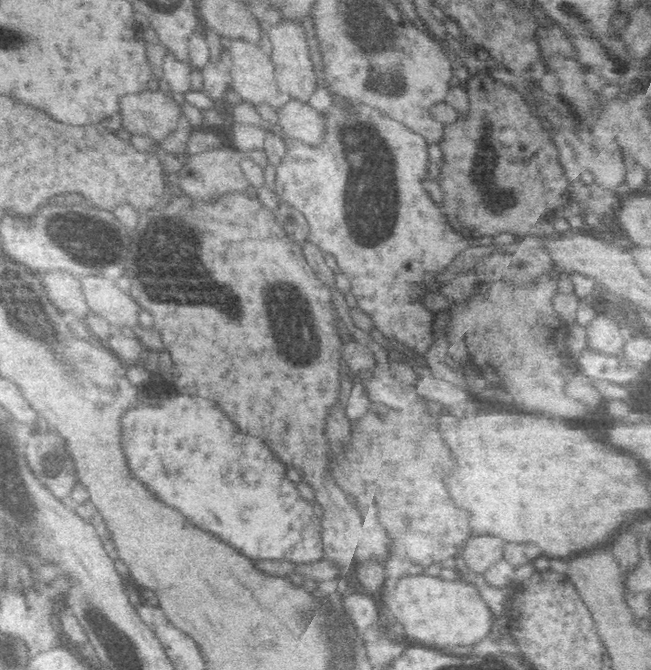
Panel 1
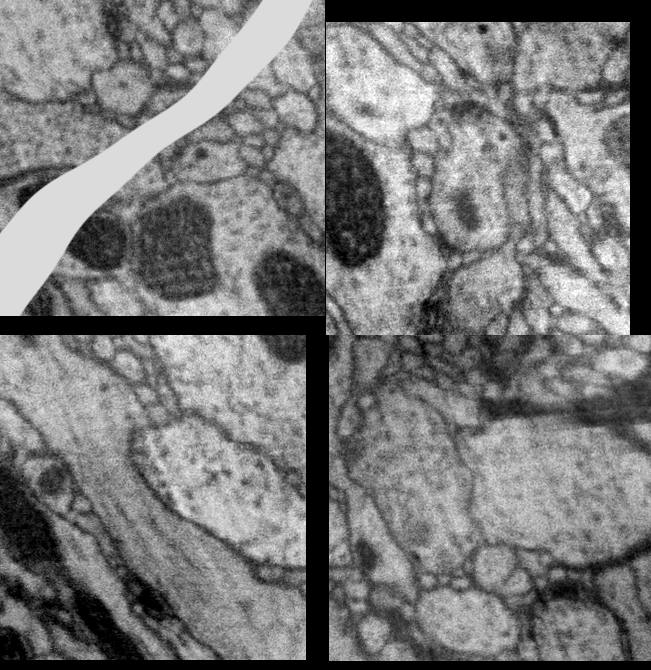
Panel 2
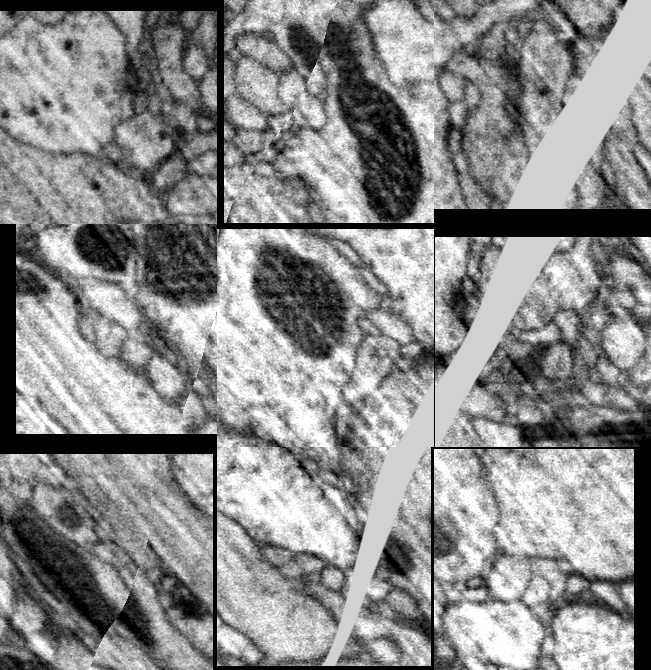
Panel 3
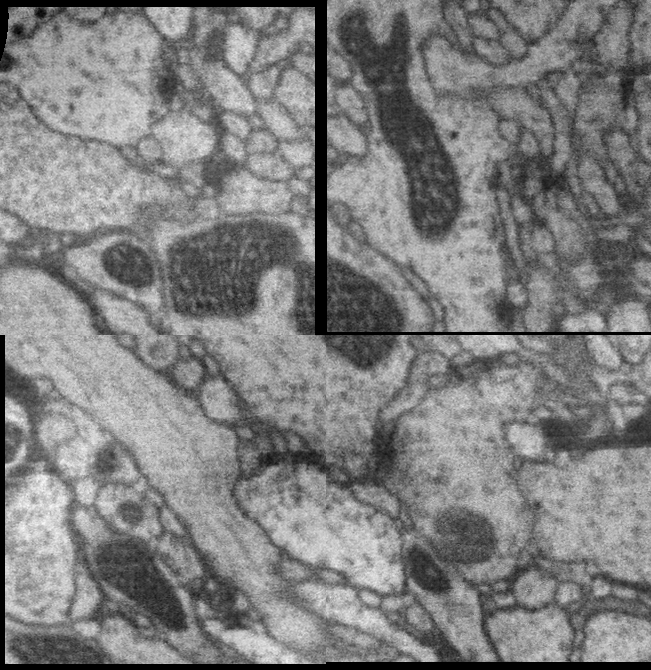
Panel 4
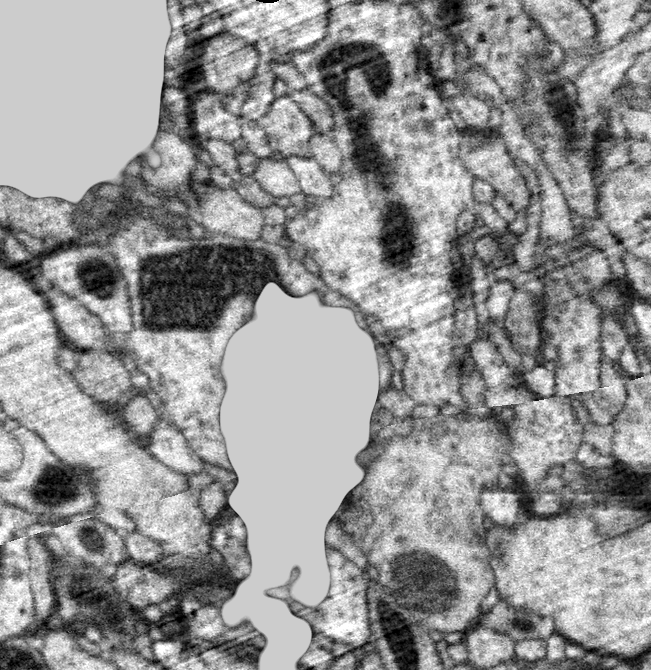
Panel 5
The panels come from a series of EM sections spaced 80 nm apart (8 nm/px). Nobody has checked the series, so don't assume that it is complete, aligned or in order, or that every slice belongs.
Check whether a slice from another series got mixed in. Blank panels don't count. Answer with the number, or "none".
none

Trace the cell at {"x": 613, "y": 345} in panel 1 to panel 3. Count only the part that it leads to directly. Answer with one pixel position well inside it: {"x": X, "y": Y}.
{"x": 625, "y": 344}

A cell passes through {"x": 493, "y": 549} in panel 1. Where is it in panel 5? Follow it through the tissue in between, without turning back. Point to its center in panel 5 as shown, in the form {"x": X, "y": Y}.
{"x": 487, "y": 648}

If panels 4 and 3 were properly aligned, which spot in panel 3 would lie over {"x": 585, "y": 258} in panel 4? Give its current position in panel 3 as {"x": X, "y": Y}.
{"x": 574, "y": 263}

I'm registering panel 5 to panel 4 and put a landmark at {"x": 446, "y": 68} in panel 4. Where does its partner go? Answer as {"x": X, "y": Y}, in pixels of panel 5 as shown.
{"x": 421, "y": 119}

